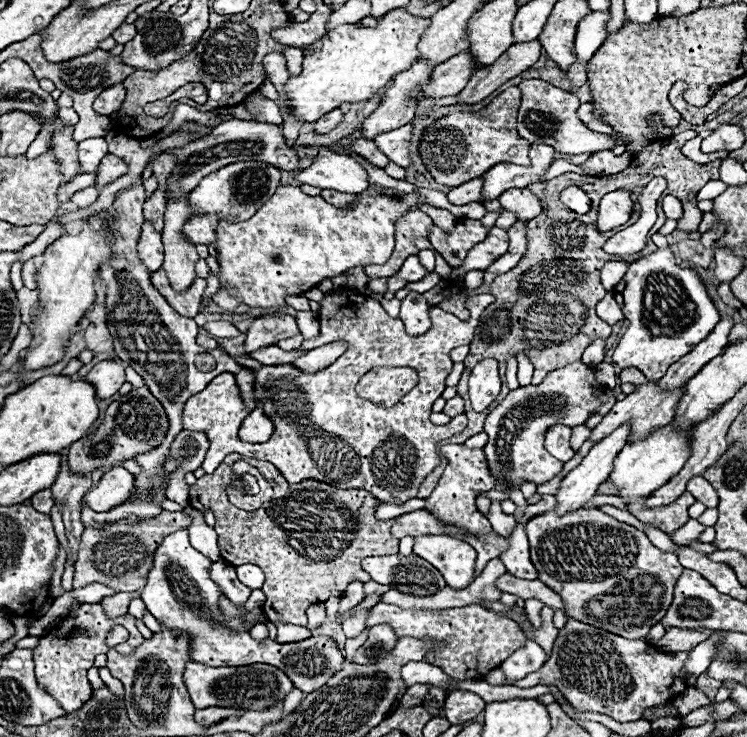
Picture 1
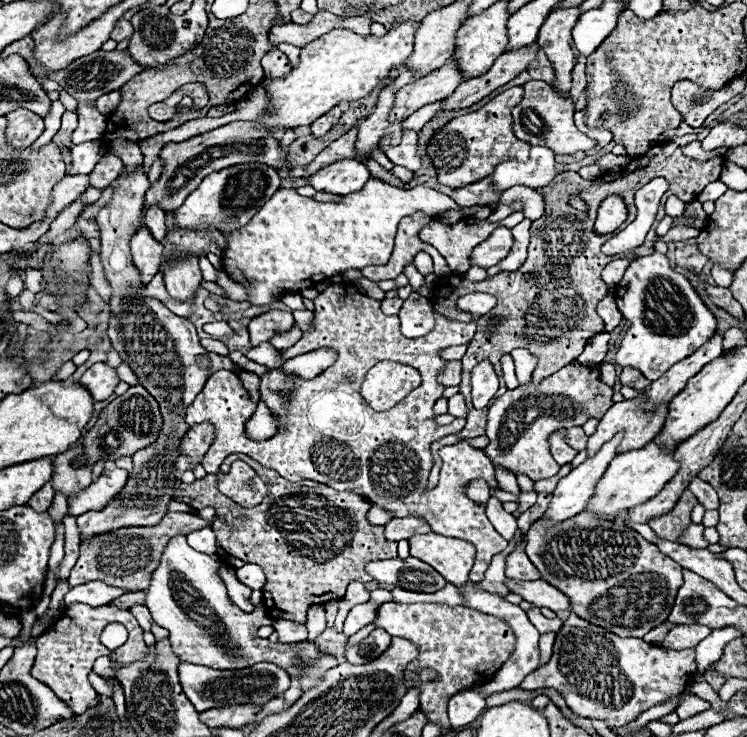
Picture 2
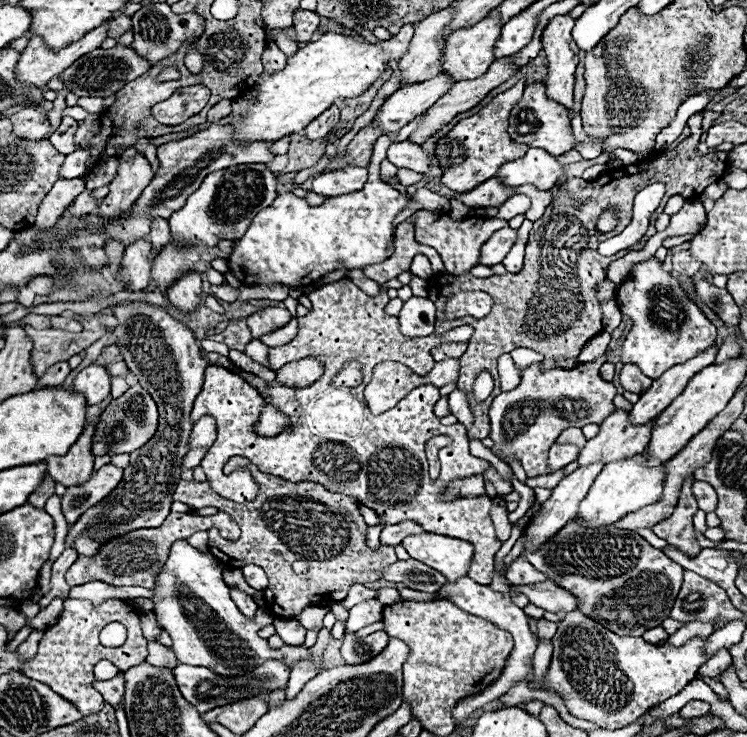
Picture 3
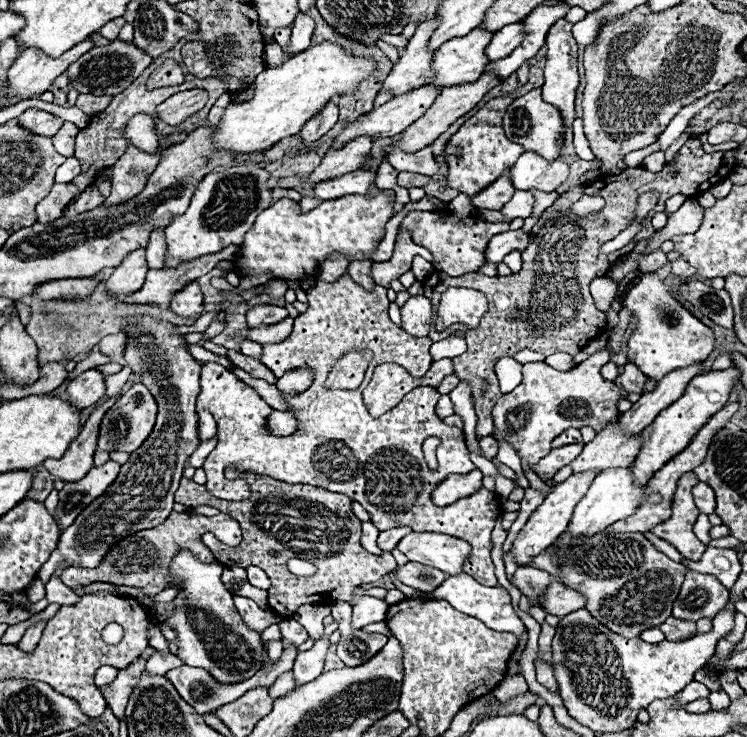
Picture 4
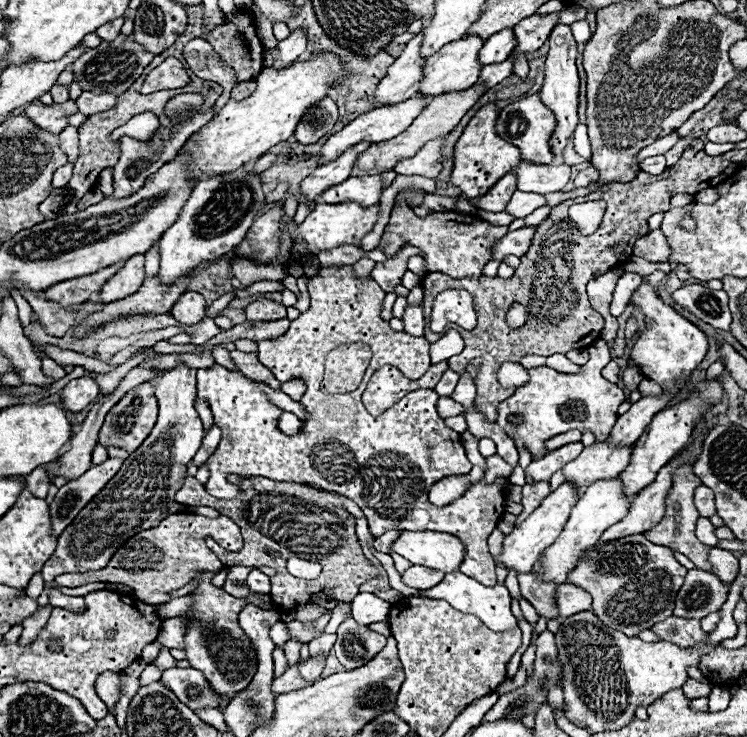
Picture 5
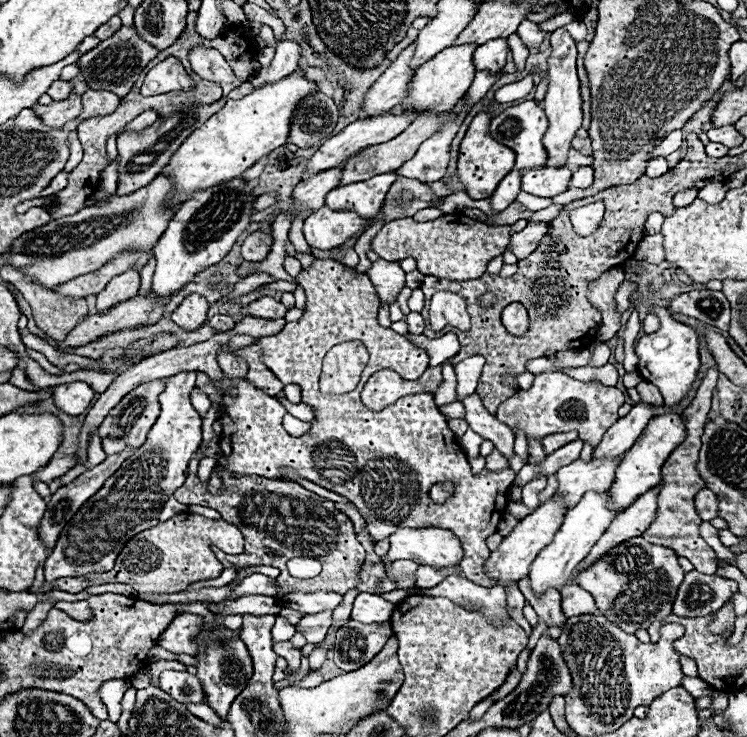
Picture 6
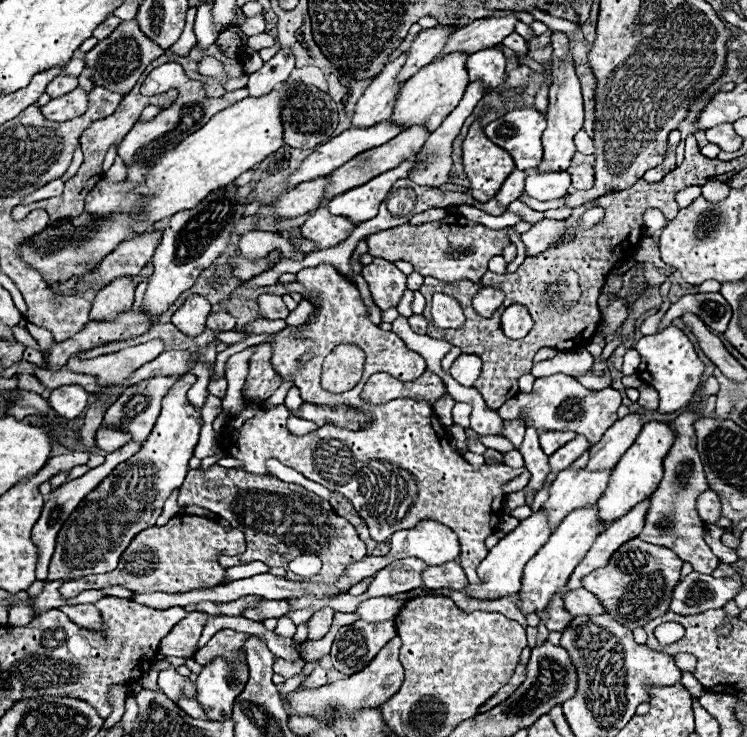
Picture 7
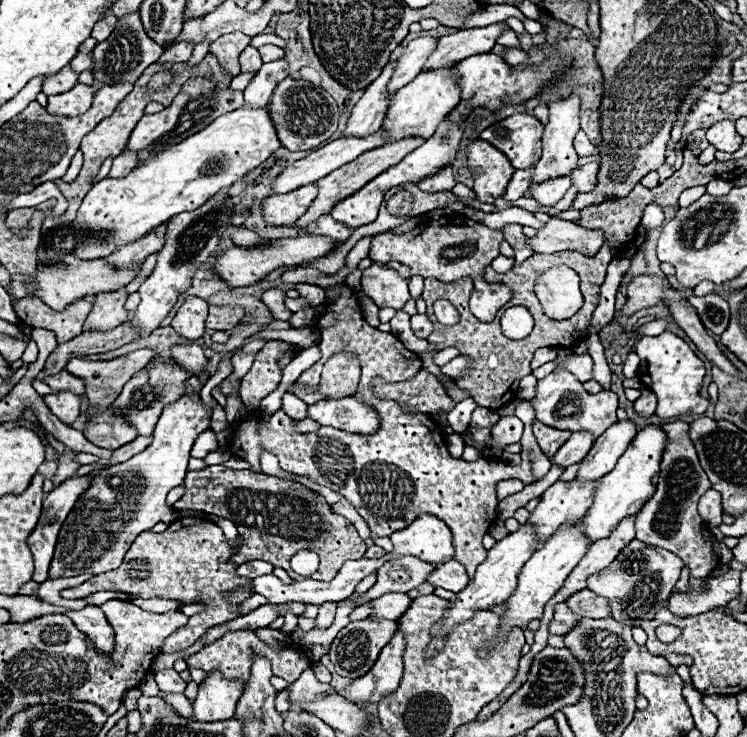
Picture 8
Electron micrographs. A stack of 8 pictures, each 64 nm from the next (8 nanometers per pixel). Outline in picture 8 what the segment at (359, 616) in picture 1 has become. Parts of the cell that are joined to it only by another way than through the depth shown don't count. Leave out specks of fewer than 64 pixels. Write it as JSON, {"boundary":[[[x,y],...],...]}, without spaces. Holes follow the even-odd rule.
{"boundary":[[[392,592],[392,594],[384,594],[376,600],[372,600],[372,616],[380,616],[380,618],[386,618],[386,620],[398,620],[408,604],[412,600],[406,596],[406,594],[398,594],[398,592]]]}

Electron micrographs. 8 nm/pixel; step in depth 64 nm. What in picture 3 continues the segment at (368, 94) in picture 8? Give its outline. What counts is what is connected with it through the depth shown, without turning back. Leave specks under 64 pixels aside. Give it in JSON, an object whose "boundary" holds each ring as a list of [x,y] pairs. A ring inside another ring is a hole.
{"boundary":[[[444,8],[430,14],[426,20],[418,24],[408,52],[400,58],[400,86],[424,82],[442,72],[440,58],[446,38],[438,40],[438,36],[446,28],[450,16],[452,8]]]}

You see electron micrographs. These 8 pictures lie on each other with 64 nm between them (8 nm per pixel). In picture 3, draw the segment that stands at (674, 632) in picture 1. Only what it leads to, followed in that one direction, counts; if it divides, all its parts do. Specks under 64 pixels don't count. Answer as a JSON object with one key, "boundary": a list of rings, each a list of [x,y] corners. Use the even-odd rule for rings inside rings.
{"boundary":[[[694,622],[694,624],[688,624],[688,626],[680,628],[674,636],[668,638],[668,642],[670,642],[670,644],[684,644],[684,642],[696,638],[696,636],[700,636],[700,638],[708,638],[712,632],[714,632],[714,626],[712,626],[712,624]]]}

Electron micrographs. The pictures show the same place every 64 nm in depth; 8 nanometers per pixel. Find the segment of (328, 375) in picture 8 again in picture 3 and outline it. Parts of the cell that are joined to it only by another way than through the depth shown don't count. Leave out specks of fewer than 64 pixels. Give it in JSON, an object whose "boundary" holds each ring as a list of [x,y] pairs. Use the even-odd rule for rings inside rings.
{"boundary":[[[346,362],[338,374],[332,378],[332,386],[340,388],[340,386],[348,386],[348,388],[356,388],[362,382],[362,366],[358,362]]]}

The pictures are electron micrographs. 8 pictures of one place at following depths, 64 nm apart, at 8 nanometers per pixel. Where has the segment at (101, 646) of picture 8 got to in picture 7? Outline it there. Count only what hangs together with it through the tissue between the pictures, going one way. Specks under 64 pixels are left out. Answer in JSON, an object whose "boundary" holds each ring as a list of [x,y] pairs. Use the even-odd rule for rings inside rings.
{"boundary":[[[78,604],[78,606],[60,606],[60,610],[80,628],[86,630],[100,630],[102,628],[102,618],[100,612],[96,610],[94,604]]]}

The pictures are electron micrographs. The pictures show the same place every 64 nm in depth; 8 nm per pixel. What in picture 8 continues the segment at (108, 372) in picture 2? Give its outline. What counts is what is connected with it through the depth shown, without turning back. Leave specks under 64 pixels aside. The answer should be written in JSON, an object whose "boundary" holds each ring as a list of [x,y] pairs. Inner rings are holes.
{"boundary":[[[56,392],[44,396],[44,404],[50,408],[54,416],[58,416],[64,424],[74,424],[74,420],[80,416],[80,396],[72,392]]]}

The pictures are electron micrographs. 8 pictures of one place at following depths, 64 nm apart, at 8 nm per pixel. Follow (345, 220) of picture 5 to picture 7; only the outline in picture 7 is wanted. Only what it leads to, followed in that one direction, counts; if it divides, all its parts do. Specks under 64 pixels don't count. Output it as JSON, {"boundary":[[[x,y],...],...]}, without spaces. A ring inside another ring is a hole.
{"boundary":[[[318,208],[300,228],[302,236],[308,236],[308,240],[320,244],[320,248],[332,248],[340,242],[344,242],[352,234],[354,224],[348,222],[348,218],[332,216],[328,208]]]}

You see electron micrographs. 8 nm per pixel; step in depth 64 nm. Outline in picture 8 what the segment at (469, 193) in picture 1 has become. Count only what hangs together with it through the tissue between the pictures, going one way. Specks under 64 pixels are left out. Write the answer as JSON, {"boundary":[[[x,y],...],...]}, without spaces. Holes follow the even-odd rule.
{"boundary":[[[534,166],[526,168],[526,170],[516,170],[508,188],[506,188],[506,194],[504,194],[504,200],[518,200],[522,198],[526,192],[528,192],[528,186],[530,186],[530,178],[532,178],[532,170]]]}

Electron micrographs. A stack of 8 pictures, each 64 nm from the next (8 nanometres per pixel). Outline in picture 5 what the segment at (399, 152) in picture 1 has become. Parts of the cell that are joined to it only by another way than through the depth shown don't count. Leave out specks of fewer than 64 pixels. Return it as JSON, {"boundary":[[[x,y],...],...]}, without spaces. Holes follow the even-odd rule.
{"boundary":[[[446,136],[434,138],[420,148],[420,152],[408,160],[396,164],[394,172],[402,176],[424,176],[436,178],[442,172],[442,146],[446,144]]]}

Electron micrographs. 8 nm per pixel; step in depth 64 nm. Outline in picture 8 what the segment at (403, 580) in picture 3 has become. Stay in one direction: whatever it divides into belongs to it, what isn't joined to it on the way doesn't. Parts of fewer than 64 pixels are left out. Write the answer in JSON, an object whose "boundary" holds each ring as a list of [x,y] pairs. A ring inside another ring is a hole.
{"boundary":[[[456,560],[440,564],[440,568],[436,568],[436,572],[432,572],[432,576],[428,576],[430,584],[434,584],[436,588],[450,590],[450,592],[460,592],[460,588],[466,588],[468,580],[470,578],[468,578],[464,566]]]}

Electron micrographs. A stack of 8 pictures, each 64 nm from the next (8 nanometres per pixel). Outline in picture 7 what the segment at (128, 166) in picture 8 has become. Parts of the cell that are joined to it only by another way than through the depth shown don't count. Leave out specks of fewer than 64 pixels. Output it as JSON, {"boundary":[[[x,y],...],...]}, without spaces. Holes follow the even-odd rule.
{"boundary":[[[116,156],[112,168],[104,174],[104,180],[108,180],[108,182],[122,182],[124,178],[126,178],[126,164],[124,164],[124,160],[120,156]]]}

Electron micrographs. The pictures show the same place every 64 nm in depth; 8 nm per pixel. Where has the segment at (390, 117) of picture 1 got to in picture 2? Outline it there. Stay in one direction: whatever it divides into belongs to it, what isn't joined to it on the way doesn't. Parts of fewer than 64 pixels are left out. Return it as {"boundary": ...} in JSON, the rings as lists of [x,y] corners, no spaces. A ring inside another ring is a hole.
{"boundary":[[[402,70],[400,76],[396,78],[396,82],[388,88],[384,88],[378,96],[378,104],[372,112],[372,116],[360,124],[358,128],[358,138],[356,138],[356,144],[354,144],[354,152],[356,152],[356,158],[358,162],[364,162],[368,160],[370,156],[370,150],[378,144],[378,140],[384,136],[384,134],[390,134],[392,136],[392,144],[398,144],[400,142],[400,132],[402,132],[402,124],[396,122],[396,124],[390,124],[386,118],[388,118],[388,112],[392,108],[392,102],[394,102],[394,94],[404,88],[406,84],[412,84],[414,80],[414,74],[410,70]]]}

